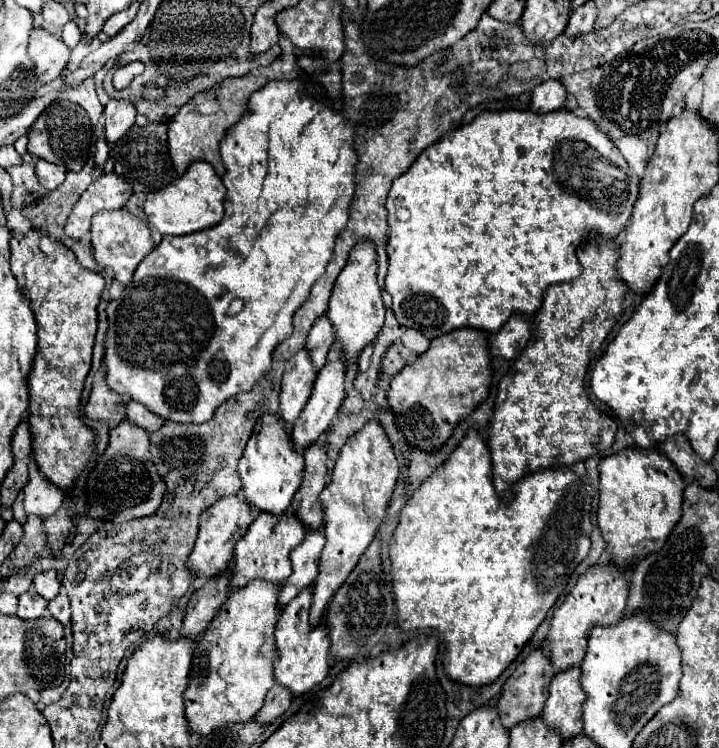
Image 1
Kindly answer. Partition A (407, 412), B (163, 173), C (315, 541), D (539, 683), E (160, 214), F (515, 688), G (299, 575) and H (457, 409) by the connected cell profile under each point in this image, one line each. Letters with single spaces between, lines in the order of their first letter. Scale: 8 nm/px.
A H
B
C G
D F
E

